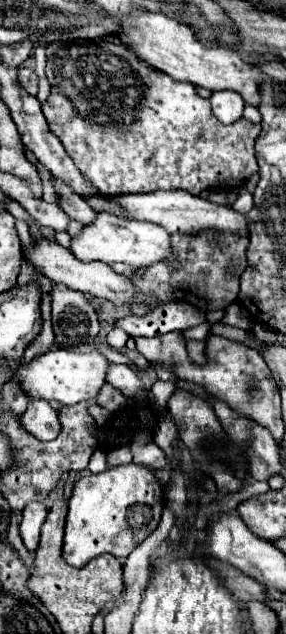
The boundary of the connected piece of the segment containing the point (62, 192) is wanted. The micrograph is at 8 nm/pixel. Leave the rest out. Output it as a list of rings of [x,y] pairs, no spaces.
[[[54,179],[54,183],[56,183],[54,187],[56,187],[58,199],[60,199],[62,211],[66,211],[66,215],[70,219],[80,221],[82,225],[90,225],[98,213],[86,201],[82,201],[82,197],[78,197],[68,185],[64,185],[62,181],[56,181],[56,179]]]

